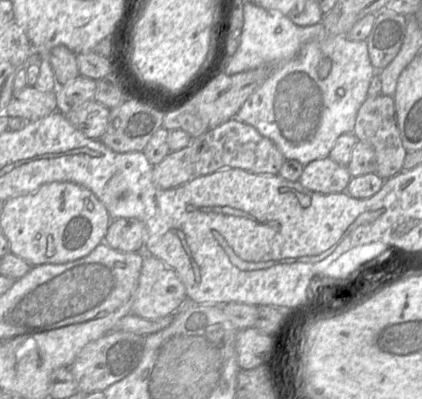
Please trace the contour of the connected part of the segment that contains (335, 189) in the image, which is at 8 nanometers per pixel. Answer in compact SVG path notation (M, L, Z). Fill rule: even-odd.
M327 157L306 165L298 182L312 192L331 194L345 192L351 178L347 167Z

